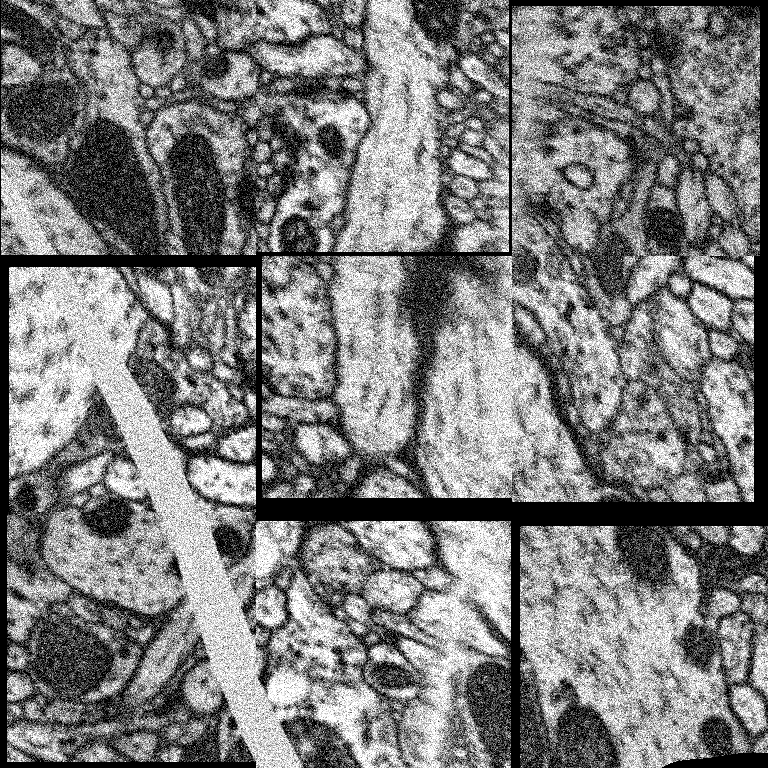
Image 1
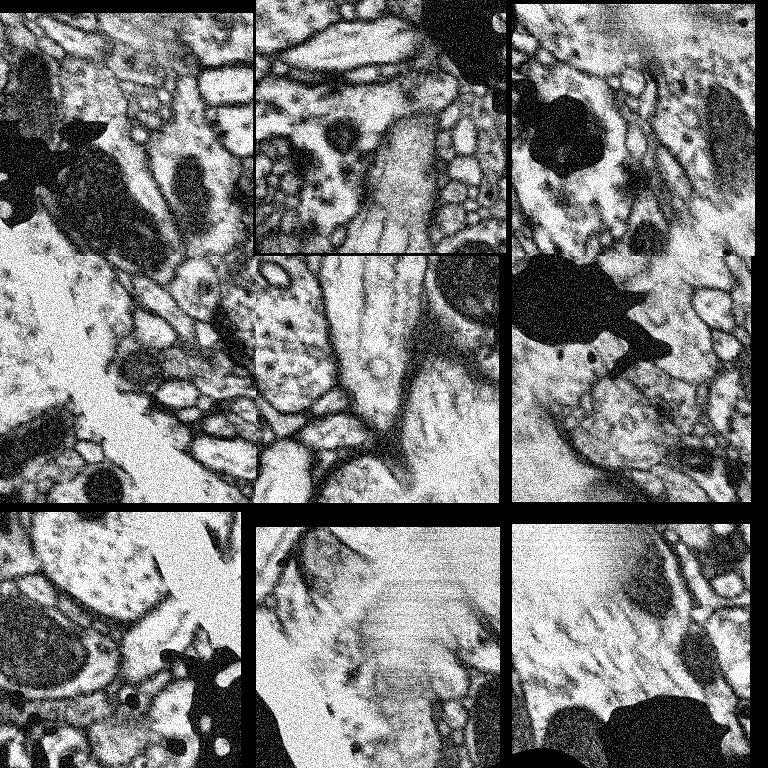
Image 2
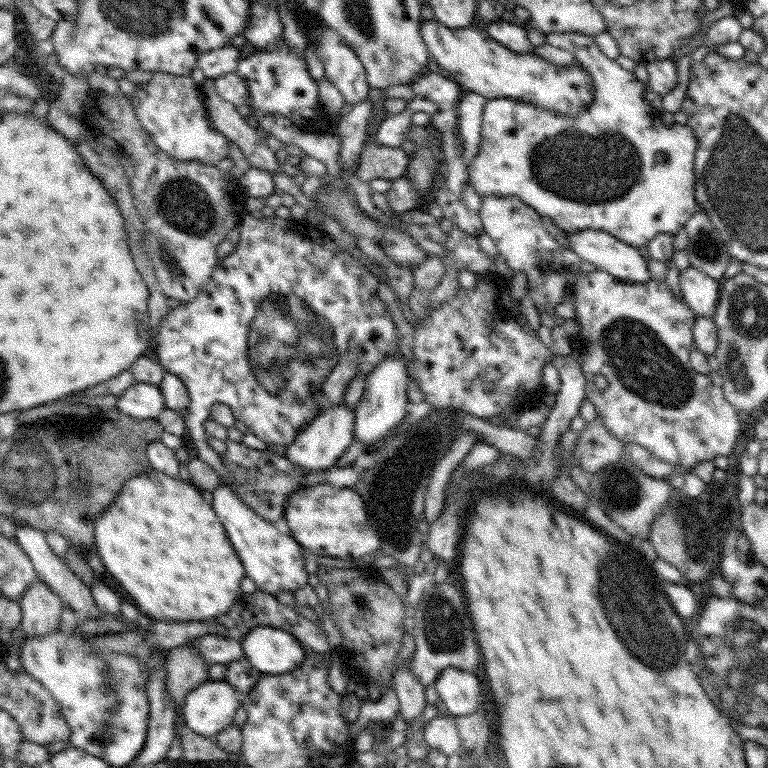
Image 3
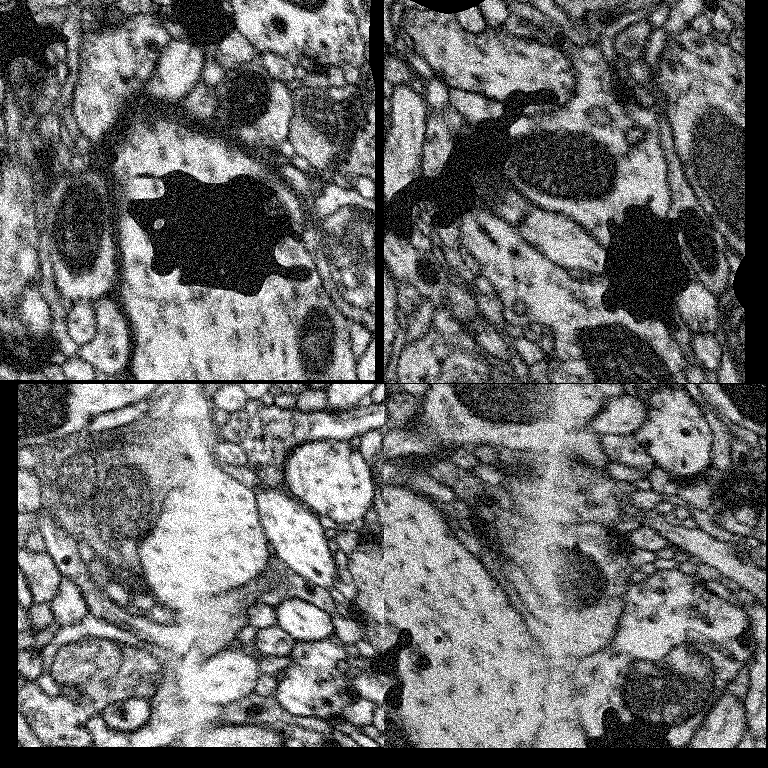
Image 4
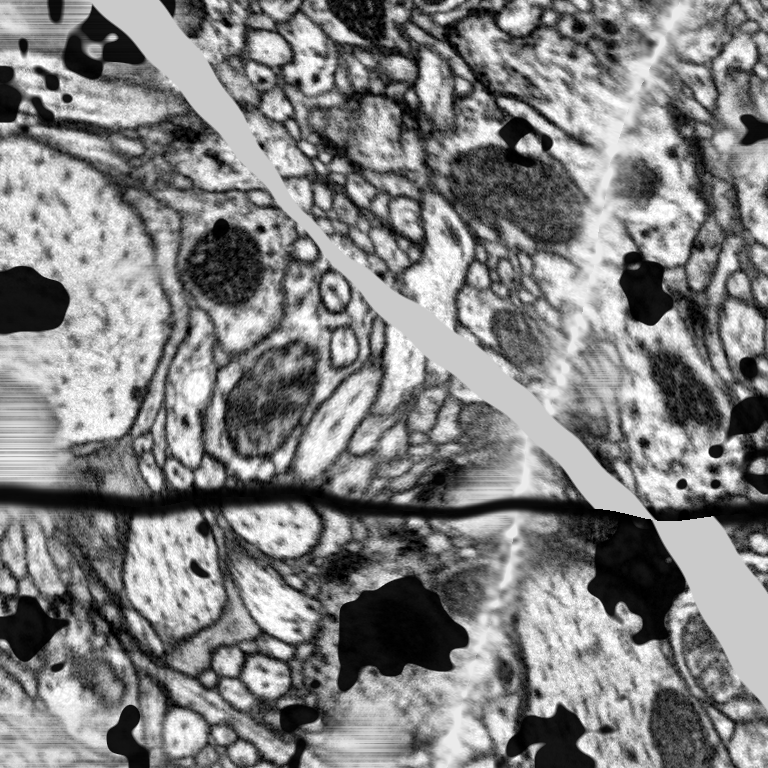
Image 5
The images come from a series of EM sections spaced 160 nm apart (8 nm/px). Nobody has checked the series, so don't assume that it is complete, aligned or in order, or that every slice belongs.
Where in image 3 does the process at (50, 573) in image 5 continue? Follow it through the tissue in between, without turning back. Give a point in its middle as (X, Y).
(41, 610)

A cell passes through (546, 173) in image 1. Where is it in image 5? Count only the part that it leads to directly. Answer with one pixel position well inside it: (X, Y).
(655, 181)

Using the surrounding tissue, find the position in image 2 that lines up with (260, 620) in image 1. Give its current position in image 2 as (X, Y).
(203, 647)

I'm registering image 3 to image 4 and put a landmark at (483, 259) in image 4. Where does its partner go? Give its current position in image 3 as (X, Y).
(510, 256)

